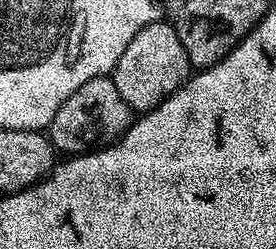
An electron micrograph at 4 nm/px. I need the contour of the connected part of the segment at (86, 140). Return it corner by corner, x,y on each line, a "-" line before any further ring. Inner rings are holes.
113,77
93,78
88,84
80,84
64,104
60,104
60,112
50,121
48,137
55,151
62,156
89,154
118,141
122,133
130,127
132,111
130,105
120,96

